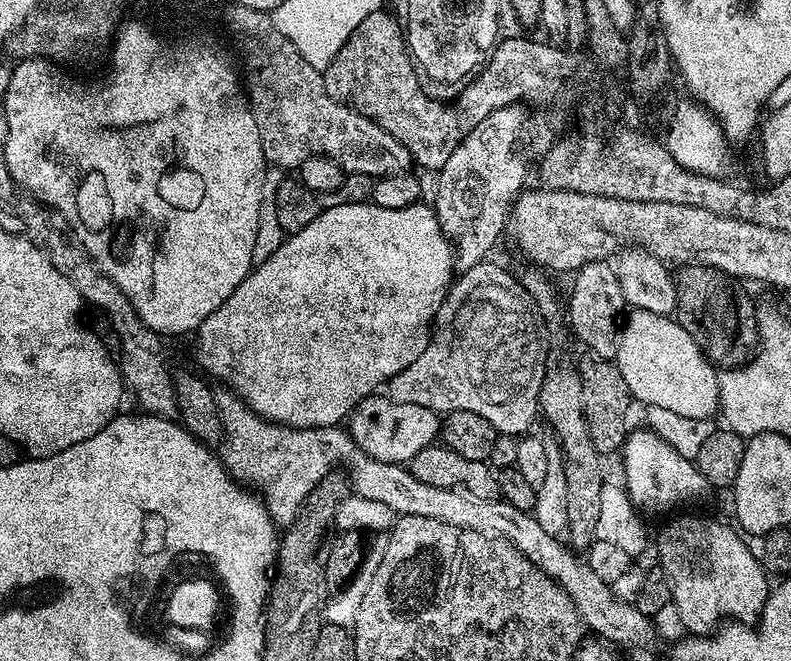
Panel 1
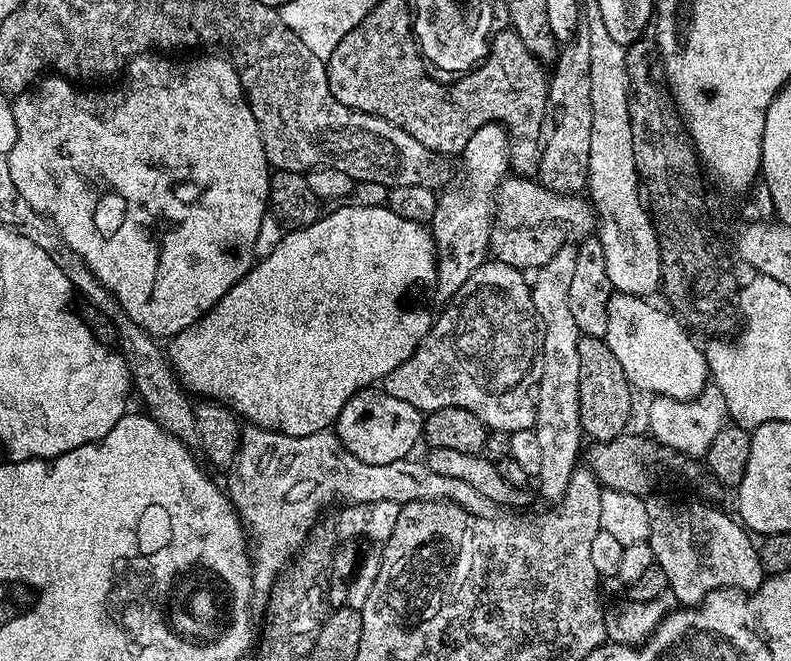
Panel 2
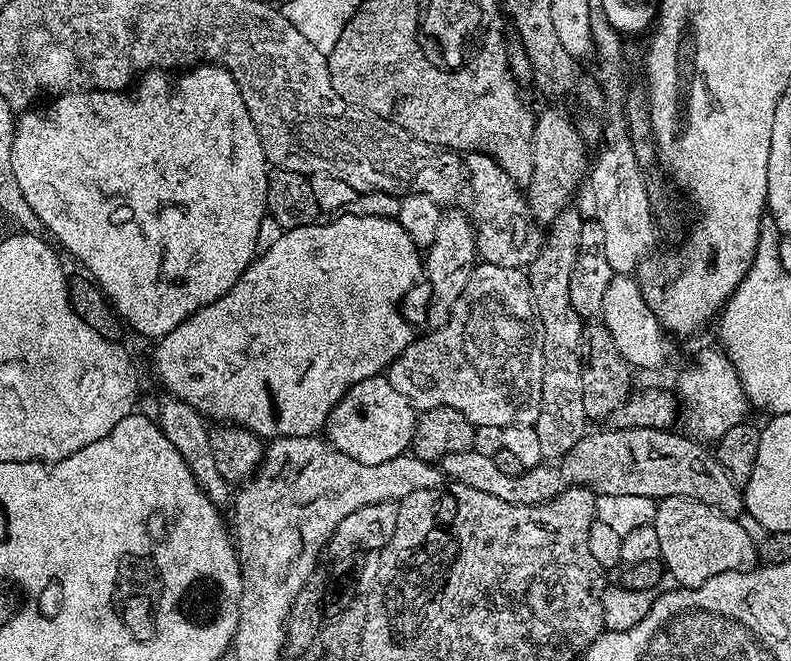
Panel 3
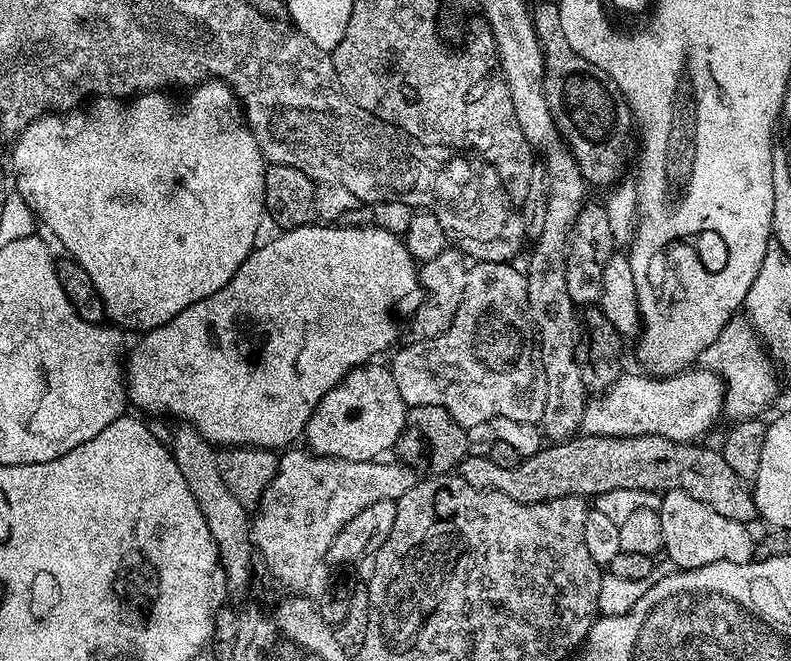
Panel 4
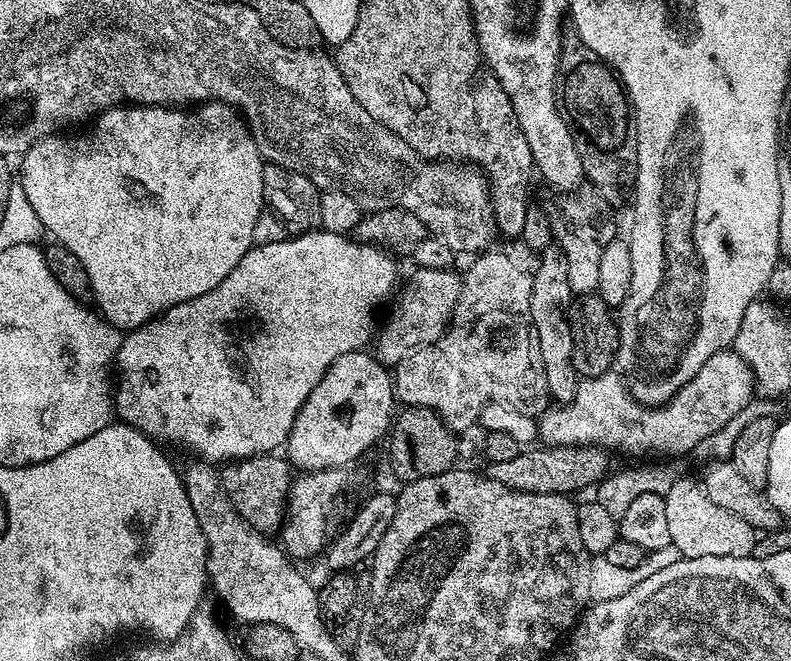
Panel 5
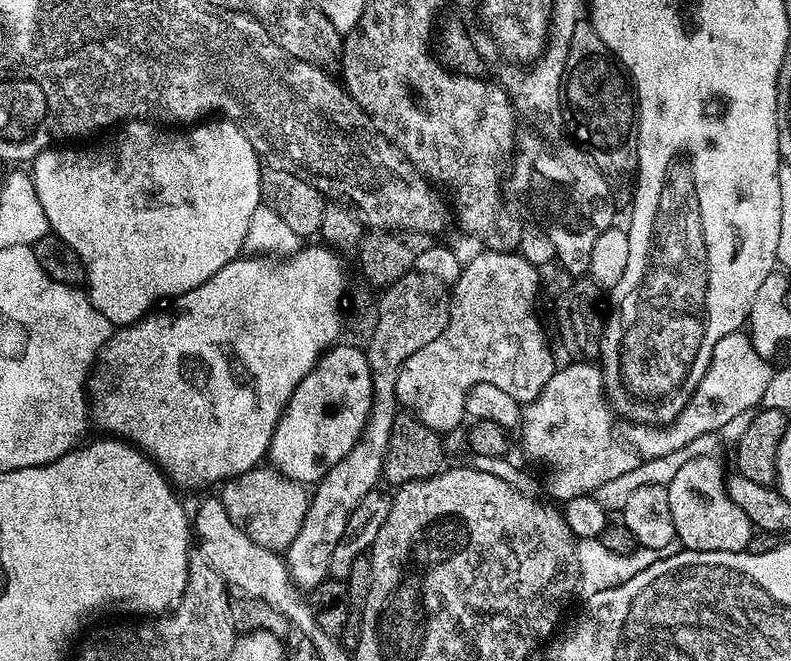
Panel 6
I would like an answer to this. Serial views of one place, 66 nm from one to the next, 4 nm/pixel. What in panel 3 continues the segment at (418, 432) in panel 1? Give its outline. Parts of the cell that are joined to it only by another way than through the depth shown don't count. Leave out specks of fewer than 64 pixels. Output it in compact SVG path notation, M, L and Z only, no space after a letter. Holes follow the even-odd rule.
M387 375L371 376L355 384L334 406L326 423L326 439L342 454L366 466L378 466L411 449L417 415L410 401L390 386Z

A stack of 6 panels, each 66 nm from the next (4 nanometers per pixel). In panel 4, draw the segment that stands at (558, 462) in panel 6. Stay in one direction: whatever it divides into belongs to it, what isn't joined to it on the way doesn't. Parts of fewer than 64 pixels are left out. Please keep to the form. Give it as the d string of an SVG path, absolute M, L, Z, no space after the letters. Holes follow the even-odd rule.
M701 366L693 370L668 374L663 378L647 375L621 374L617 377L616 383L593 395L585 406L579 431L585 436L665 436L671 440L685 442L699 441L705 434L713 431L712 423L718 418L721 419L724 411L725 383L719 376Z

